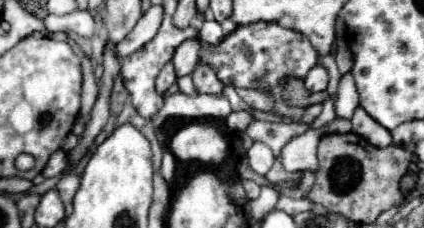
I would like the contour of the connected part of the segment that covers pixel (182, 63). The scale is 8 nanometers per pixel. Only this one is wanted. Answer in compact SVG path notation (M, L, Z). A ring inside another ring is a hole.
M195 39L181 43L177 47L177 51L175 51L175 57L173 57L177 77L191 75L195 65L197 65L197 61L199 61L199 43Z

